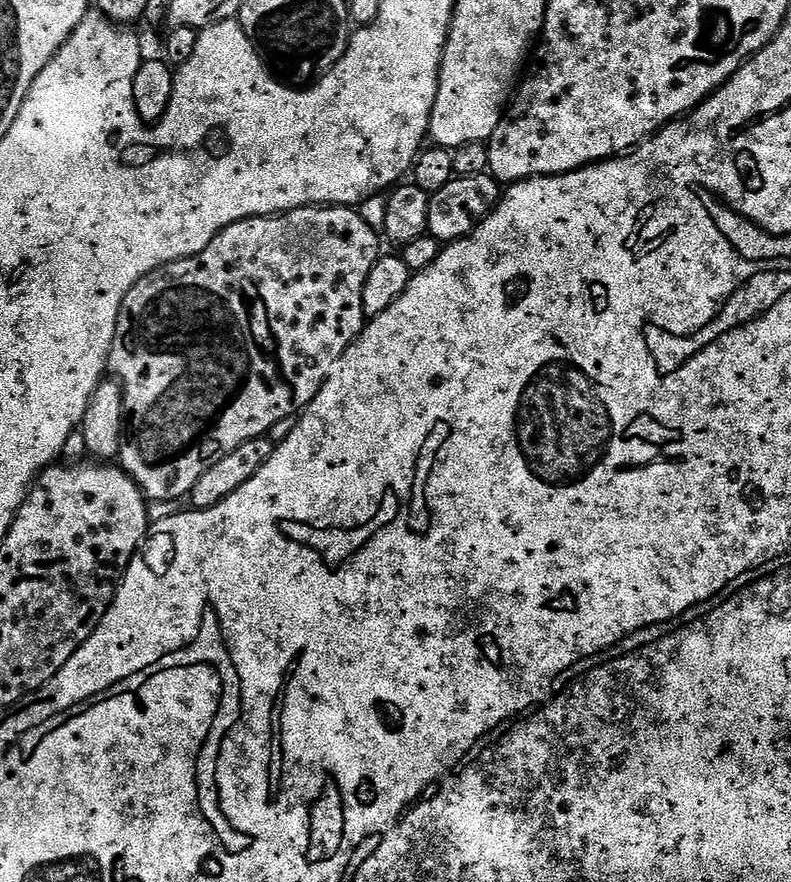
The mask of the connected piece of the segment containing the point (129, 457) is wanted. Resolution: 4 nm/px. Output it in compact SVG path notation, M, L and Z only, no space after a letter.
M355 207L295 208L282 212L279 216L255 216L234 222L219 232L214 242L206 246L206 250L185 260L167 264L157 272L146 274L124 295L107 367L107 371L124 387L126 427L124 440L120 443L118 464L131 476L149 501L180 500L183 496L185 499L194 490L198 478L202 478L202 474L206 474L214 462L222 462L222 458L238 450L242 442L267 436L277 422L291 420L303 412L314 394L322 390L326 378L330 378L334 362L346 354L346 350L364 328L366 317L362 310L362 286L366 286L366 274L370 274L374 262L382 254L380 244L382 245L382 240L377 229L370 227Z

